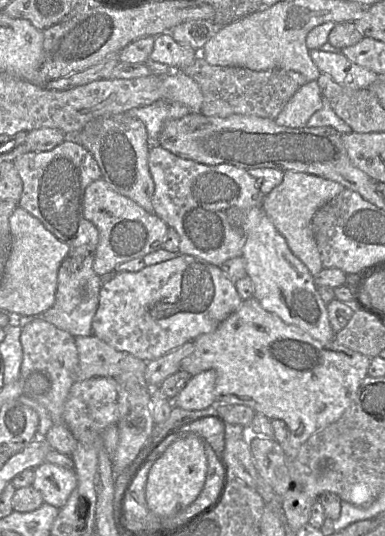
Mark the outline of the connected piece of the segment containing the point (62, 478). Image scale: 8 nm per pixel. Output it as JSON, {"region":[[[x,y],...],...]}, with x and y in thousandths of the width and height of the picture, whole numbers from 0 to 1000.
{"region":[[[117,860],[91,873],[83,907],[104,918],[114,937],[156,950],[169,942],[200,907],[200,890],[192,875],[158,871]]]}

